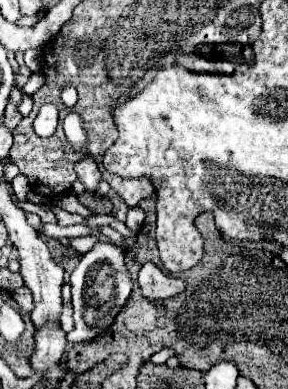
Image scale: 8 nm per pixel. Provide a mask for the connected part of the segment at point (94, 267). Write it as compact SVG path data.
M110 241L94 243L94 247L80 257L76 269L72 271L70 285L74 305L74 329L66 335L66 339L72 345L90 343L112 327L116 315L122 311L132 293L132 279L124 265L124 249L116 247Z

